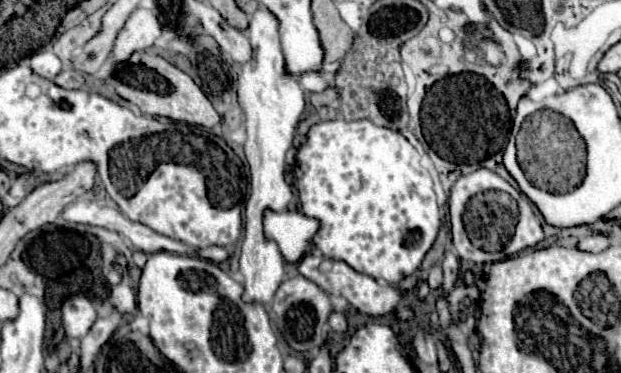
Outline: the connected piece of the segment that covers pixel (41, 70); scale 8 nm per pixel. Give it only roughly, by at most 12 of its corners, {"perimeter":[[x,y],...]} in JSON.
{"perimeter":[[43,50],[31,56],[31,68],[53,80],[63,64],[53,52]]}

